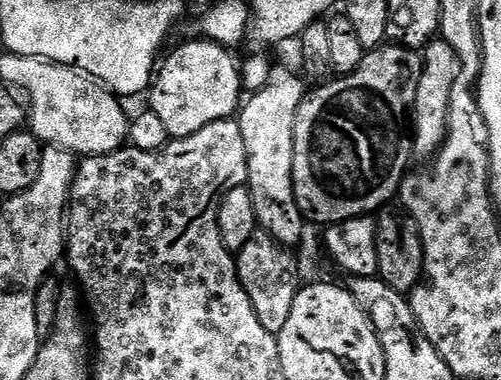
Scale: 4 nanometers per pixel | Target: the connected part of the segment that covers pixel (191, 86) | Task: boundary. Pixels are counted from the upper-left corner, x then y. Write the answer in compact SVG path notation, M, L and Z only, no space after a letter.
M201 40L202 42L186 42L178 46L170 55L165 55L164 61L157 67L156 77L148 91L148 108L160 116L164 128L168 128L171 139L187 138L200 128L208 128L208 124L219 122L225 118L233 119L240 109L244 98L244 83L240 73L239 63L234 63L234 58L229 49L219 46L217 42Z

